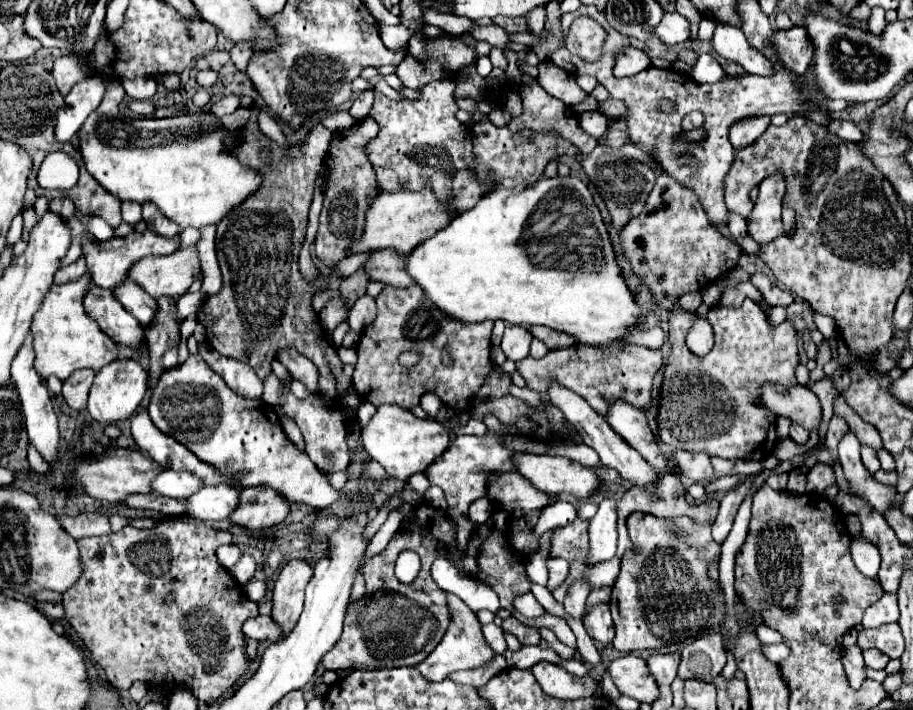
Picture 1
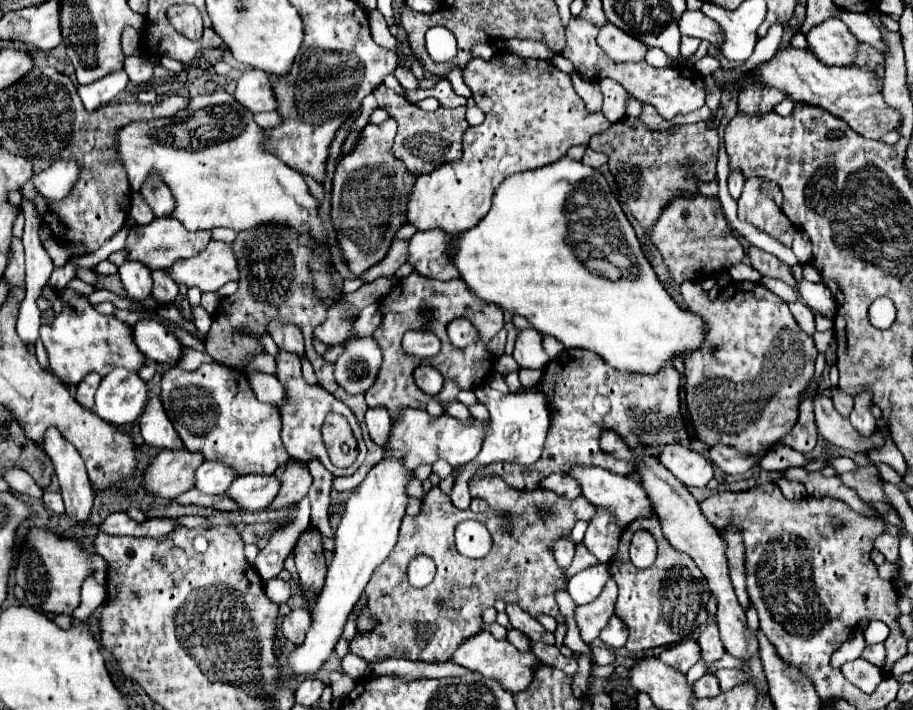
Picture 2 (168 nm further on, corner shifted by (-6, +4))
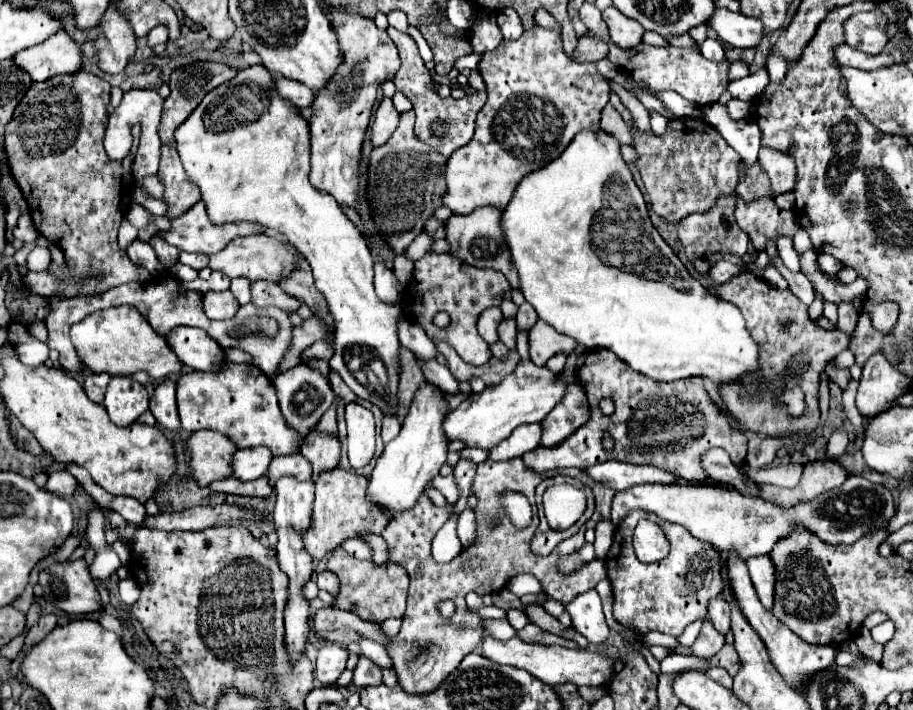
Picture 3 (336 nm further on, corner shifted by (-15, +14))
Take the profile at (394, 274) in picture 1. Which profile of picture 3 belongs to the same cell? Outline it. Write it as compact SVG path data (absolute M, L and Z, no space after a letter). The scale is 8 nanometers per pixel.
M484 206L468 216L454 214L444 222L444 232L446 232L446 242L450 246L448 250L450 256L474 268L498 270L510 280L512 288L518 288L516 270L512 270L512 264L508 264L508 252L504 252L504 238L500 238L500 210L492 210L490 206Z

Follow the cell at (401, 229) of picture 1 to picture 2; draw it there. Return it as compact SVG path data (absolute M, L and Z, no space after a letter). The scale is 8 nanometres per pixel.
M501 50L491 60L471 60L465 68L465 84L471 88L475 104L485 112L485 122L467 128L463 134L463 156L459 160L441 164L431 174L417 178L407 204L407 222L419 230L443 228L449 234L459 234L473 228L489 212L491 196L507 176L551 164L565 156L571 146L587 144L591 136L605 132L611 126L601 112L589 112L585 108L571 84L571 76L561 72L551 60L521 58L513 52Z

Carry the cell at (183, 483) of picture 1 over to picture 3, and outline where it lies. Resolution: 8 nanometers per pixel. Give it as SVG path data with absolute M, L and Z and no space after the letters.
M260 446L260 448L244 448L244 450L236 450L232 456L232 478L238 478L242 482L246 480L254 480L266 474L268 470L268 462L272 460L272 454L268 448Z

